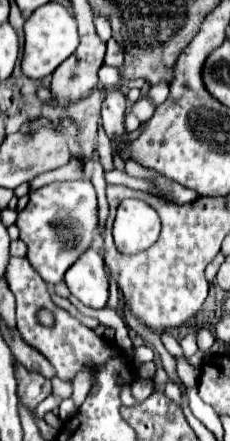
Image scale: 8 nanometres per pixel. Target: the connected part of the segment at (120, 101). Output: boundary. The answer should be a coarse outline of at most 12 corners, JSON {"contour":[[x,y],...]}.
{"contour":[[112,90],[102,106],[110,140],[128,136],[126,96]]}

